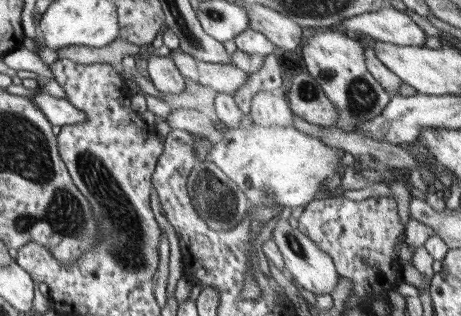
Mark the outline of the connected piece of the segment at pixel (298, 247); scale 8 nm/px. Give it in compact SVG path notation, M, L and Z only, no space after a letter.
M281 219L278 220L272 234L272 240L277 243L283 255L284 271L306 292L312 292L315 296L328 295L336 289L336 285L340 281L340 274L337 272L333 257L330 254L320 249L318 244L313 242L305 233Z

